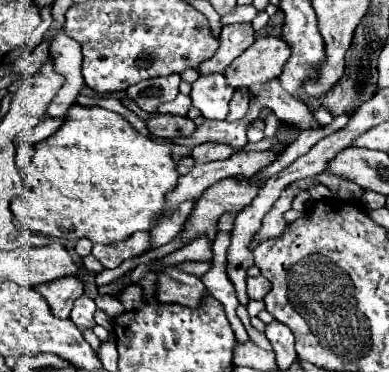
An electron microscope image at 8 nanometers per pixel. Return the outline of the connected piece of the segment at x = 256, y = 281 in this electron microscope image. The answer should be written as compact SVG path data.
M258 275L258 277L248 277L248 281L246 281L246 285L248 285L248 297L250 299L264 299L264 295L268 293L268 289L270 289L270 283L266 281L266 277L262 277L262 275Z

